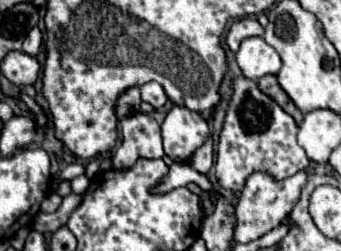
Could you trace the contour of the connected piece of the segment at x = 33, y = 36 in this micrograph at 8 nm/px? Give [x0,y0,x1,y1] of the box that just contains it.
[23,27,43,55]

